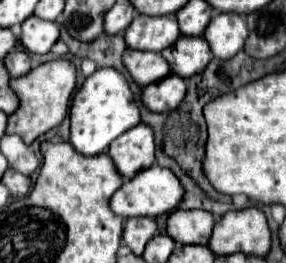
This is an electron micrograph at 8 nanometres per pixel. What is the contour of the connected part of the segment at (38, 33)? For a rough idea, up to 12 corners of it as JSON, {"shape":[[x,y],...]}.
{"shape":[[30,16],[20,42],[32,54],[46,54],[58,40],[54,22]]}

